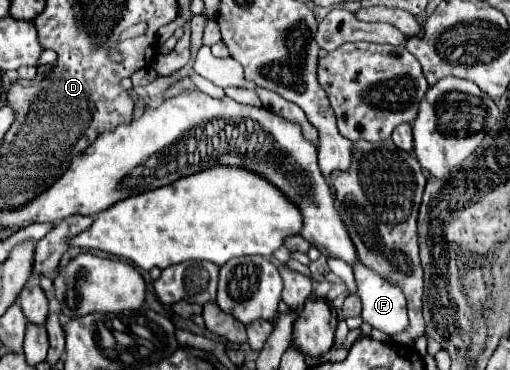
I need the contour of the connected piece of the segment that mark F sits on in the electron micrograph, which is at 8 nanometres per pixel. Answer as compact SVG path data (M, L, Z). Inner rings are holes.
M362 263L354 265L358 297L362 299L362 319L386 335L396 335L408 329L406 299L400 287L390 285Z

